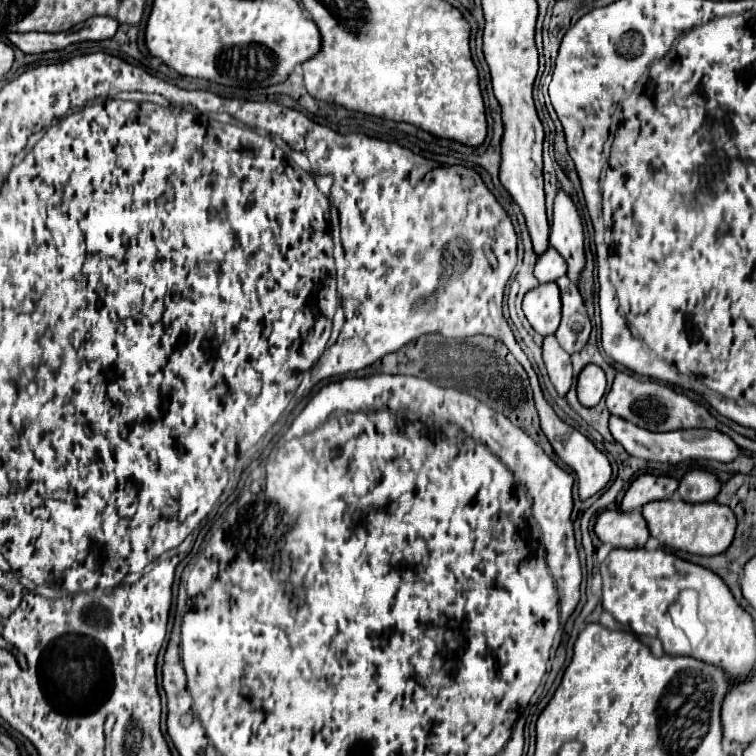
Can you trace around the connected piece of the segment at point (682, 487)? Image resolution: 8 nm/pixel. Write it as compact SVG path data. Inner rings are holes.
M692 469L680 479L676 495L686 503L704 503L712 501L718 495L718 489L720 481L712 473L704 469Z

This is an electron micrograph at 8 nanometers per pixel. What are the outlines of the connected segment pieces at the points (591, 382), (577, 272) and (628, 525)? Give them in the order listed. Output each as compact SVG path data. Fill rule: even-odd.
M586 365L578 373L578 381L576 381L578 401L584 407L594 407L602 399L604 391L606 391L606 375L604 375L604 371L598 365Z
M560 189L554 199L554 219L550 227L550 247L558 249L568 263L568 279L578 285L586 265L584 229L570 197Z
M604 509L598 513L594 523L594 533L602 543L610 543L612 547L644 547L648 541L648 527L640 513L636 511L614 511Z

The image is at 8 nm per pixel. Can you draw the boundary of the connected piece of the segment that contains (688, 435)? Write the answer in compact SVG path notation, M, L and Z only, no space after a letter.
M610 417L610 433L612 437L632 455L648 461L662 461L662 463L680 463L686 459L716 459L716 461L732 461L738 457L738 447L734 441L726 439L724 433L708 431L708 429L686 429L686 431L670 431L670 433L652 433L630 425L630 421L622 421L618 417Z

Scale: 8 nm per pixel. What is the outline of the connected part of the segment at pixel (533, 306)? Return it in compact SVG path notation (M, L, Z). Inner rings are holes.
M544 283L530 289L522 301L522 311L528 323L542 337L552 335L558 329L562 317L560 309L562 309L560 289L556 283Z

